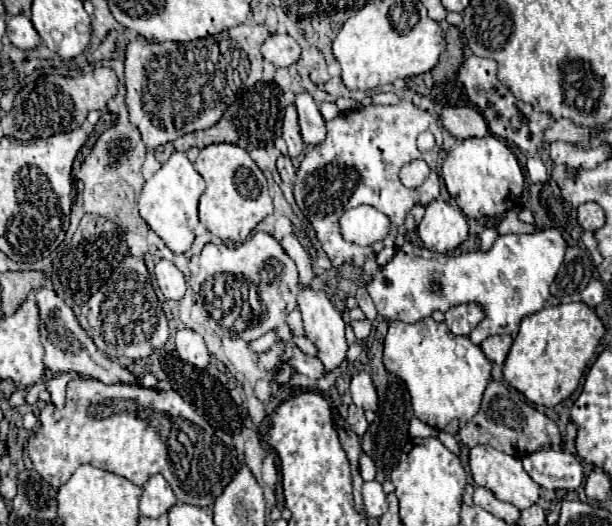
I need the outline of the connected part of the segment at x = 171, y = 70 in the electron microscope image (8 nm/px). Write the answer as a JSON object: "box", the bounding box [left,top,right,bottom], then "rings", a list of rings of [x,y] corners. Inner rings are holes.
{"box":[124,24,268,148],"rings":[[[240,24],[226,32],[220,32],[218,40],[214,36],[206,36],[206,38],[200,38],[194,42],[162,42],[162,44],[158,44],[158,42],[148,42],[146,38],[138,36],[136,40],[128,42],[126,70],[124,70],[126,106],[128,106],[130,122],[140,130],[145,146],[158,148],[160,144],[166,144],[184,132],[214,126],[220,120],[220,116],[224,114],[226,106],[232,104],[238,94],[242,94],[244,90],[248,90],[250,86],[254,86],[261,80],[263,72],[260,46],[266,38],[268,38],[268,32],[264,26]],[[182,114],[188,114],[188,118],[184,120]],[[152,118],[164,118],[164,120],[162,120],[162,124],[156,124]]]}

